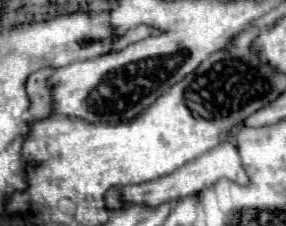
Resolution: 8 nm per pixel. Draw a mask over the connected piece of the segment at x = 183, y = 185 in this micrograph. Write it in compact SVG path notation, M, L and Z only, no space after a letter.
M222 142L218 144L216 148L212 148L210 152L202 154L200 158L184 164L182 168L174 170L172 174L166 174L166 176L160 176L158 180L150 180L150 182L144 182L142 186L146 186L146 196L144 196L144 204L148 206L158 206L160 202L166 202L166 200L178 200L182 196L188 196L188 194L196 194L208 186L212 186L214 182L218 182L220 178L228 178L228 180L234 180L240 184L246 184L248 178L246 178L246 172L242 170L240 172L240 156L238 156L238 150L232 142Z

